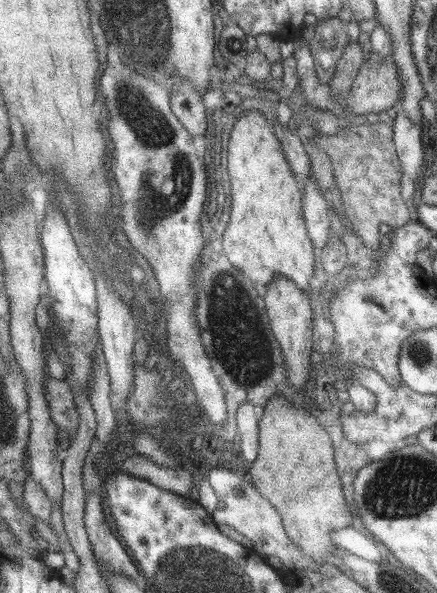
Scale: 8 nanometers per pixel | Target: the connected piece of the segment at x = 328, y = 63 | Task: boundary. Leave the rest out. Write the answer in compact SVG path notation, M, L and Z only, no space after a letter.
M337 16L316 21L313 36L309 38L307 46L320 84L330 81L341 52L350 43L345 29L346 25Z

